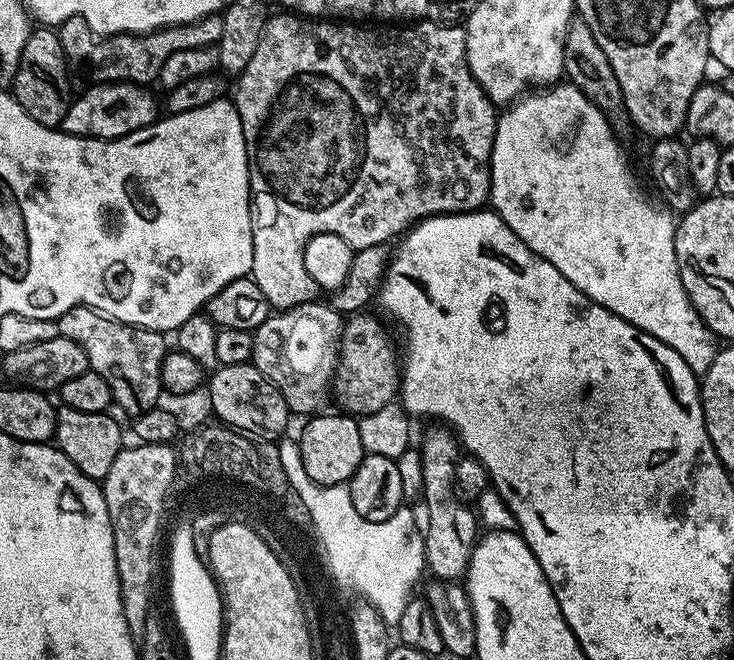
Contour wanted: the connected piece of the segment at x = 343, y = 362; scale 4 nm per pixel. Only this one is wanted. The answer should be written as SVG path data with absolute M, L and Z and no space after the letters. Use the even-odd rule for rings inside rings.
M356 320L345 323L344 338L340 346L340 363L338 375L334 380L334 400L341 404L343 411L364 417L370 413L381 410L382 407L397 399L400 391L401 361L398 359L398 348L392 345L388 332L376 320Z

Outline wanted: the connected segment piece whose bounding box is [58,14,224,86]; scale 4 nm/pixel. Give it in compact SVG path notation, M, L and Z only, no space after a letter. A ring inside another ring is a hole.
M217 14L196 20L193 24L176 24L173 28L159 28L145 36L106 36L94 39L82 18L75 16L59 25L60 41L64 55L73 61L85 60L92 71L92 80L97 84L142 84L159 81L162 65L170 54L178 50L198 50L219 45L224 29L224 17ZM152 80L152 81L151 81Z

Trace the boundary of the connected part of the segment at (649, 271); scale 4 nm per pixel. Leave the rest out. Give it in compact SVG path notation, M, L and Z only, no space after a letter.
M557 82L543 90L532 90L520 97L519 100L507 105L499 113L496 121L496 133L494 134L494 146L492 147L492 187L490 189L490 204L497 214L550 266L554 266L562 274L562 278L570 278L586 298L598 302L598 306L606 306L618 318L638 326L646 334L658 338L658 342L666 342L676 353L682 354L682 362L690 366L690 370L697 374L702 374L710 370L718 351L718 338L706 326L706 322L700 320L700 316L692 309L690 298L686 294L686 286L682 286L682 274L679 273L678 258L675 257L675 234L677 221L673 213L669 211L663 203L652 204L652 200L642 193L636 192L640 188L640 180L636 177L636 172L632 169L632 164L628 161L628 156L624 153L624 148L620 145L618 137L612 133L613 125L610 123L604 111L585 98L580 88L575 88L573 84L567 82Z

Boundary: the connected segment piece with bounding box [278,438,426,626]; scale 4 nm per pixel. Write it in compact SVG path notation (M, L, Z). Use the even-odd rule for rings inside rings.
M284 438L279 441L280 457L282 458L282 470L286 470L286 478L290 478L290 486L302 498L309 510L310 518L314 522L314 530L325 547L328 556L329 570L332 572L333 581L344 583L346 587L353 588L360 595L359 599L368 604L378 613L385 624L389 626L399 625L402 618L402 610L408 608L408 601L413 599L416 583L420 575L425 575L424 563L424 534L421 525L416 525L412 517L411 507L401 506L386 522L370 522L354 510L354 502L350 502L350 490L347 484L335 484L334 486L322 486L306 474L300 457L300 445L295 439Z

